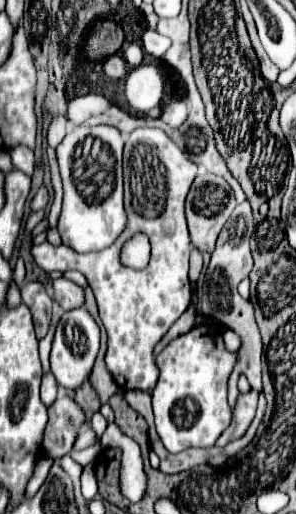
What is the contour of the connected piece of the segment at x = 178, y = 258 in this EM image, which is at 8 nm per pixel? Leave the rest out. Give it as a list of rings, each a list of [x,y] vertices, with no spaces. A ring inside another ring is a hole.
[[[135,129],[123,151],[125,211],[129,221],[119,241],[103,251],[87,255],[75,253],[65,245],[55,247],[49,241],[33,245],[31,249],[37,265],[47,273],[77,269],[89,279],[99,305],[99,317],[109,335],[109,349],[105,357],[107,369],[123,389],[151,391],[157,385],[159,369],[153,349],[191,303],[191,283],[187,277],[191,239],[185,221],[185,197],[195,175],[197,165],[185,157],[165,131]],[[135,233],[145,233],[151,241],[151,261],[141,271],[121,263],[121,243],[125,245]]]

